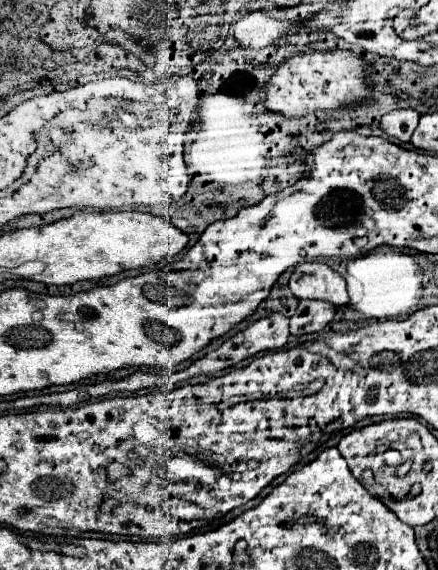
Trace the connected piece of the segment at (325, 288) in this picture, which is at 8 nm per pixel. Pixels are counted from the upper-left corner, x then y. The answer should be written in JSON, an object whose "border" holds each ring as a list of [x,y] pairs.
{"border":[[[323,262],[297,264],[289,288],[297,298],[327,300],[335,306],[345,306],[349,302],[345,280]]]}

